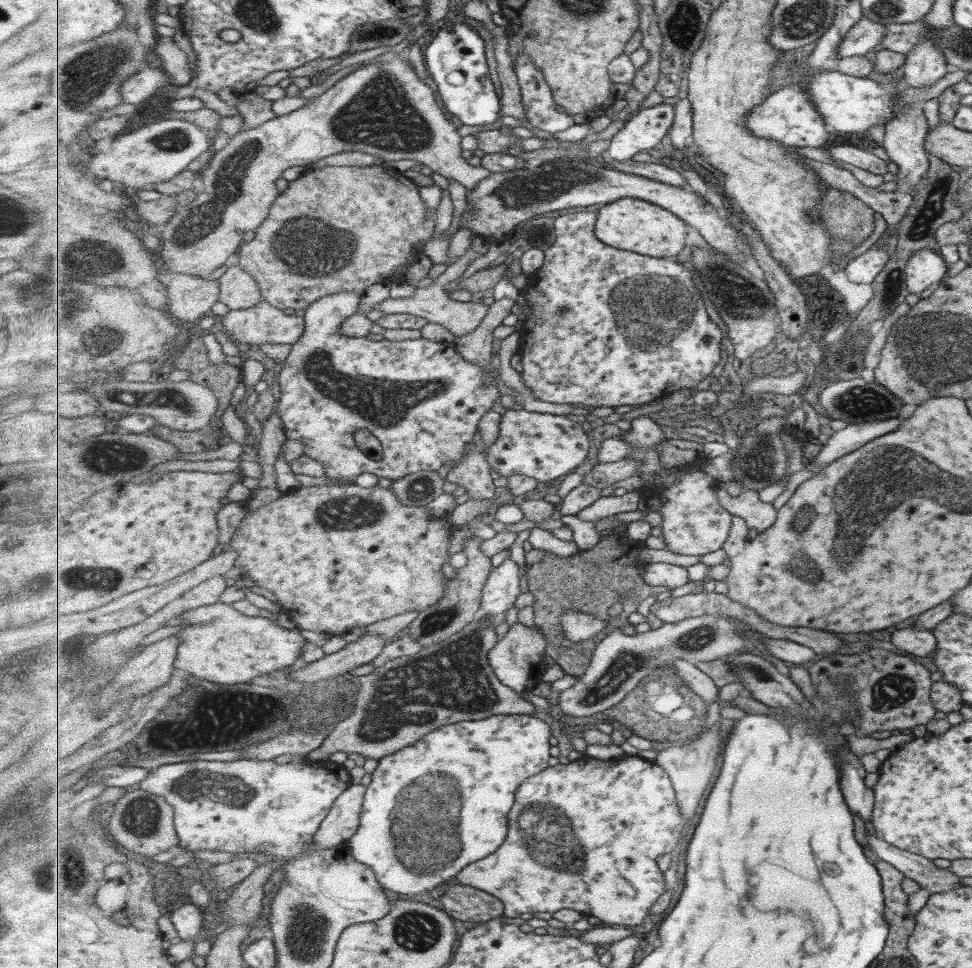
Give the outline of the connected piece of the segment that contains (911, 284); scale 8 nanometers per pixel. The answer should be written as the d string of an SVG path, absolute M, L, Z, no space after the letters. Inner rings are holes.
M926 247L921 248L906 263L907 289L910 293L919 295L931 284L942 282L948 269L949 265L938 251L930 251Z

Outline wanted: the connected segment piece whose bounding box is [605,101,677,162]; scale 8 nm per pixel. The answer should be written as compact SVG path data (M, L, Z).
M671 101L636 112L612 139L613 144L605 158L626 162L642 150L656 148L668 134L671 135L676 115L675 104Z

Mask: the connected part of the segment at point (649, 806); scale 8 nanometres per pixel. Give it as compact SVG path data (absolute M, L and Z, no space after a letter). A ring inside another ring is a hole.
M639 754L633 757L627 755L619 759L598 760L592 756L573 756L571 762L568 764L561 764L551 766L544 772L529 778L527 782L519 788L518 799L515 807L511 812L510 832L508 835L508 842L504 843L504 848L498 849L494 854L488 858L480 860L470 866L466 867L457 876L462 884L469 884L480 890L485 890L498 898L501 898L506 905L505 915L512 918L518 918L526 912L560 912L564 908L572 908L582 914L589 916L596 916L601 921L612 926L633 927L644 924L647 920L652 906L666 894L668 884L666 884L666 876L664 870L658 864L658 858L674 852L678 848L678 844L684 838L684 832L688 829L689 821L683 816L679 796L677 790L670 776L670 773L662 765L655 761L649 761L640 757Z

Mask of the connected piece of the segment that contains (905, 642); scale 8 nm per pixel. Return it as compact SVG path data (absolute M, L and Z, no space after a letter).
M912 626L891 629L891 642L912 657L928 656L937 647L936 641L930 630Z

